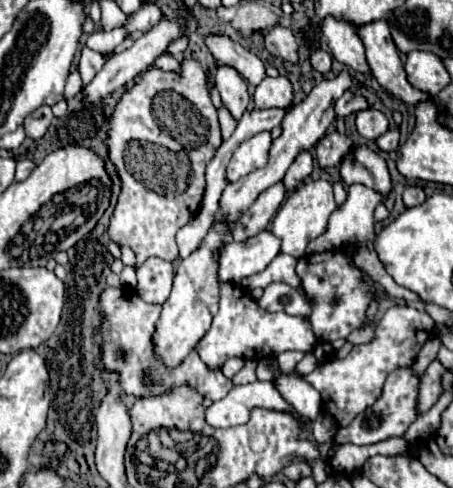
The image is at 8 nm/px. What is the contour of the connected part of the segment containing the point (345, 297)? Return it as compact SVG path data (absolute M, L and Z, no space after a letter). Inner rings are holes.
M342 249L304 255L296 265L296 275L300 277L300 285L306 293L306 299L312 301L310 323L320 341L344 339L354 329L364 327L366 323L364 313L370 303L370 291L368 291L370 281L364 279L364 273L360 269L348 265L348 257L344 255ZM334 297L338 297L338 303L332 303Z

